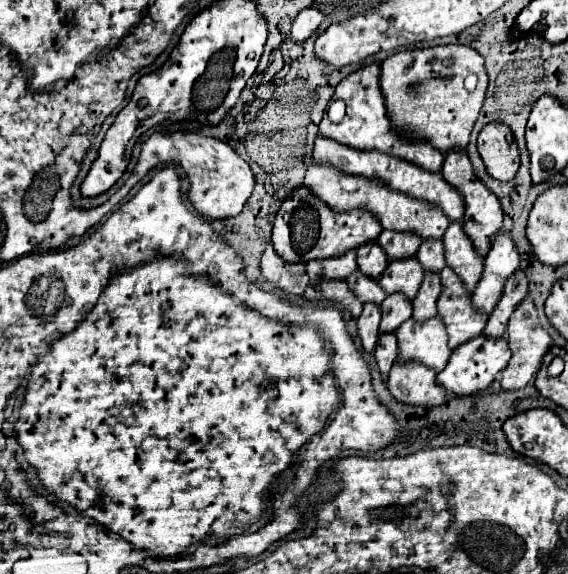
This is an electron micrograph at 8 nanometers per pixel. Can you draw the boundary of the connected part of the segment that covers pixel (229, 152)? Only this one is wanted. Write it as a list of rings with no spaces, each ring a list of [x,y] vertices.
[[[178,130],[178,152],[174,158],[170,152],[170,160],[180,162],[182,170],[190,178],[188,198],[202,216],[230,218],[242,212],[254,188],[254,174],[248,162],[236,154],[236,150],[226,140],[202,134],[184,134]]]

